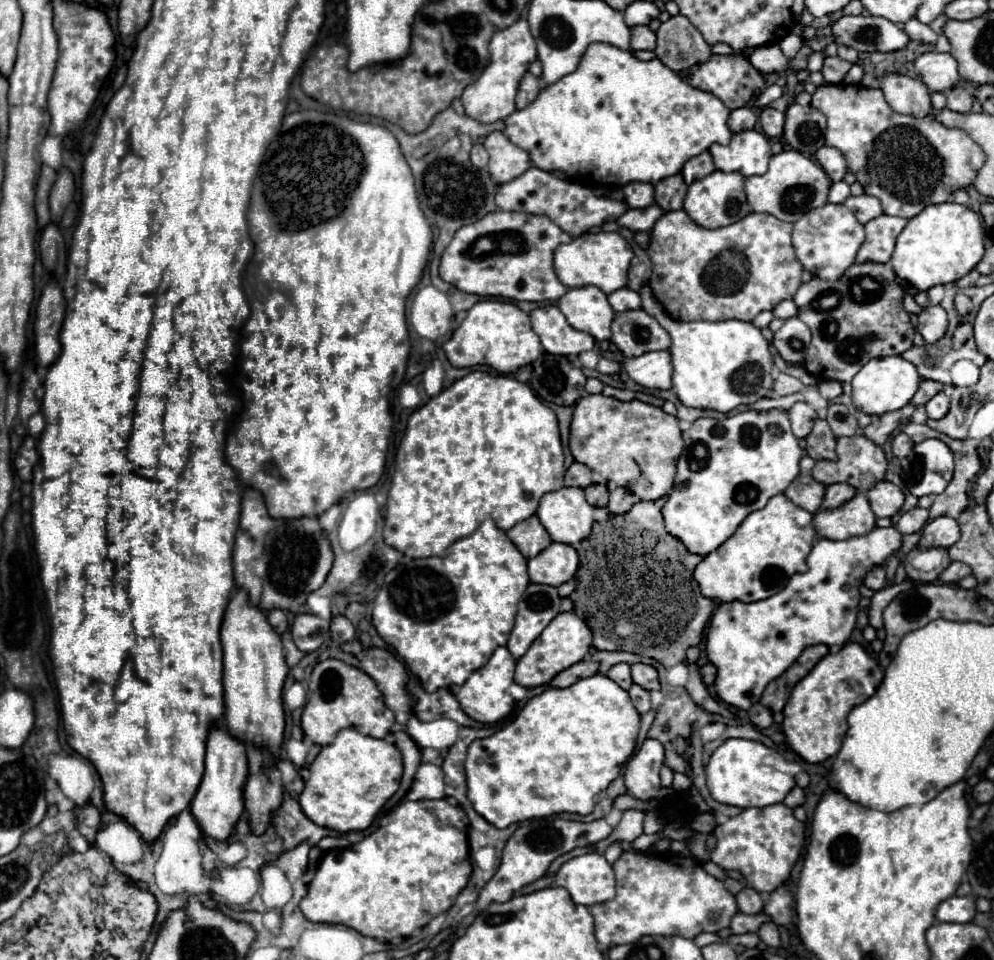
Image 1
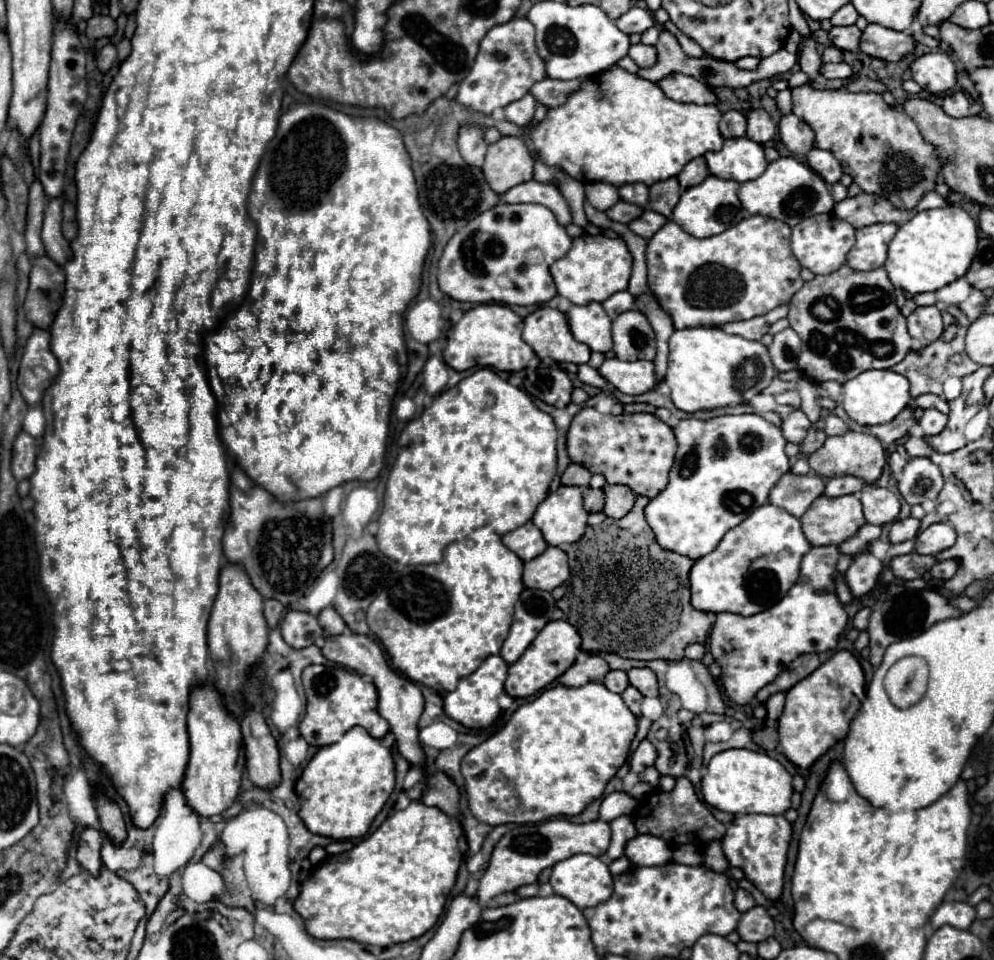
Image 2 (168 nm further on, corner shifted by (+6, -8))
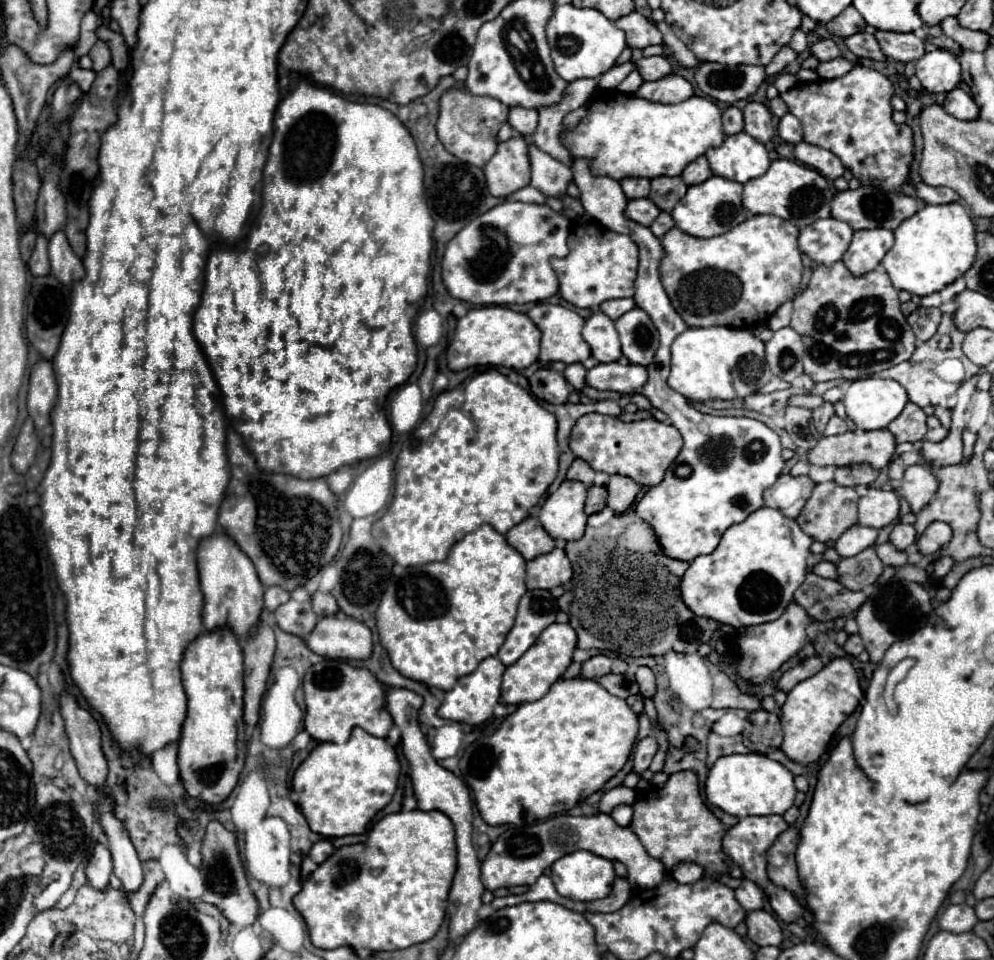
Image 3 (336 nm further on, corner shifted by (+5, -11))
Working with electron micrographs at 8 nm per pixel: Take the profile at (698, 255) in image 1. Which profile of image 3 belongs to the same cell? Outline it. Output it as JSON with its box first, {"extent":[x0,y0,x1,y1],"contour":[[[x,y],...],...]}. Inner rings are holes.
{"extent":[660,215,802,327],"contour":[[[754,215],[742,225],[734,229],[710,237],[698,239],[680,229],[670,229],[662,239],[664,257],[660,261],[660,281],[670,297],[676,313],[690,327],[710,327],[710,325],[726,325],[726,327],[756,327],[758,323],[766,323],[770,315],[788,299],[794,297],[802,279],[802,257],[796,245],[798,229],[780,217],[774,215]]]}

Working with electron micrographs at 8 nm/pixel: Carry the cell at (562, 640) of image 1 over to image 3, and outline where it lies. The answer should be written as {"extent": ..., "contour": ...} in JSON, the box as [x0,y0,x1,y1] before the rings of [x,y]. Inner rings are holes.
{"extent":[502,623,576,705],"contour":[[[552,623],[548,625],[536,643],[514,663],[506,669],[504,681],[502,681],[502,701],[506,705],[514,703],[526,703],[526,701],[538,701],[548,693],[548,689],[564,675],[568,665],[572,663],[572,653],[576,649],[576,633],[570,625]]]}

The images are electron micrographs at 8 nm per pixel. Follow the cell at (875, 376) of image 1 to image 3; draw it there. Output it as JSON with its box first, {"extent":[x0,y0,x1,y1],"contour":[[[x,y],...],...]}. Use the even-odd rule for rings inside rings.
{"extent":[844,377,908,429],"contour":[[[868,377],[852,381],[844,407],[846,415],[858,425],[858,429],[886,429],[908,403],[906,389],[894,379]]]}

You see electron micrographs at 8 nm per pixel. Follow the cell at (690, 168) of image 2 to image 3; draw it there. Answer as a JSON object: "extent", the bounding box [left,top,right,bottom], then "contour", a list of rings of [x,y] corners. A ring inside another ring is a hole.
{"extent":[682,157,712,187],"contour":[[[698,157],[696,161],[692,161],[684,171],[682,171],[682,181],[690,187],[690,185],[698,185],[706,179],[712,177],[712,171],[710,171],[710,165],[708,165],[708,159],[706,157]]]}

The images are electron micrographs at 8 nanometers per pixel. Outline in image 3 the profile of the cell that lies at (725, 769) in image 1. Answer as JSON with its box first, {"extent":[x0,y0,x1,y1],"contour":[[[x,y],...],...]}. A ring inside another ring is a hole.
{"extent":[704,753,796,819],"contour":[[[746,753],[720,757],[708,773],[704,793],[714,807],[742,819],[748,815],[784,815],[794,805],[796,787],[794,775],[784,765],[760,753]]]}

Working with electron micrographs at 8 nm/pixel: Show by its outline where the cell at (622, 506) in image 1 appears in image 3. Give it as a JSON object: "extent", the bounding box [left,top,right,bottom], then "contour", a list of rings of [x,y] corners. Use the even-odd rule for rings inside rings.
{"extent":[608,475,640,513],"contour":[[[612,475],[608,483],[608,507],[614,513],[624,513],[636,499],[640,485],[634,483],[630,477]]]}

